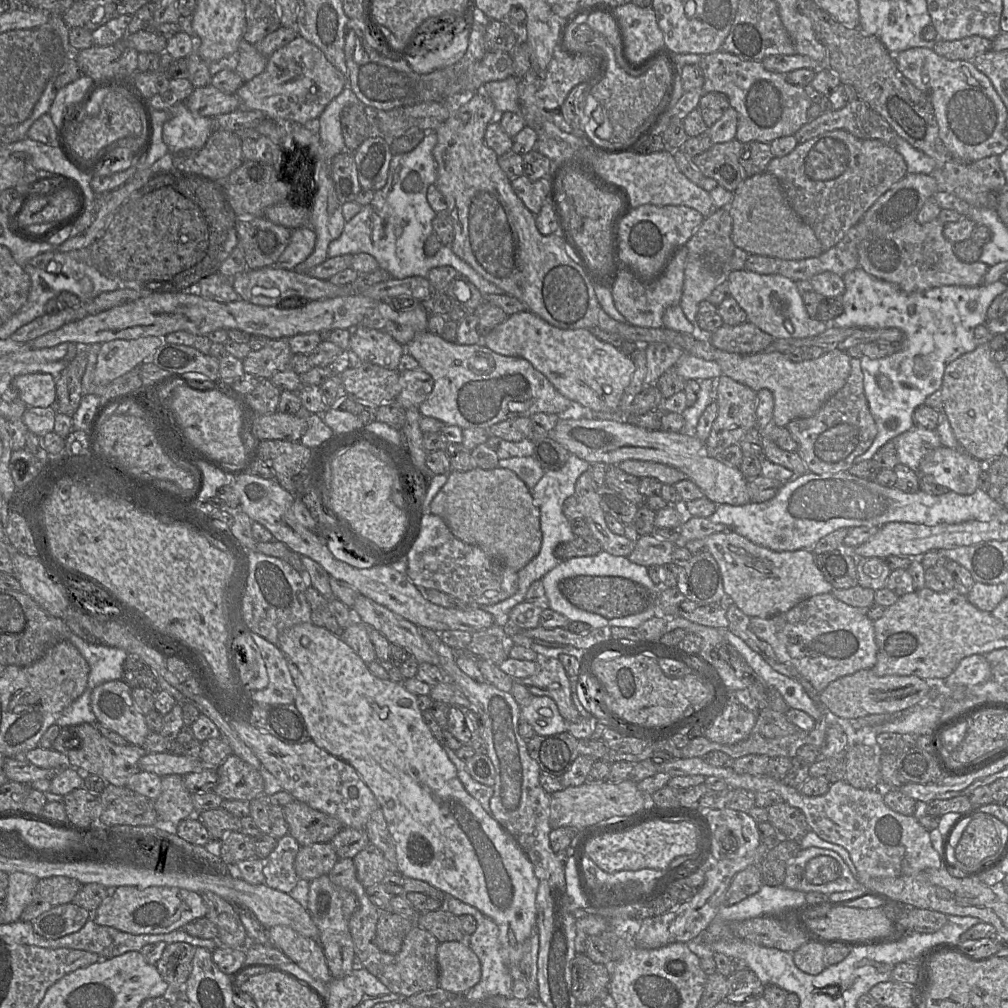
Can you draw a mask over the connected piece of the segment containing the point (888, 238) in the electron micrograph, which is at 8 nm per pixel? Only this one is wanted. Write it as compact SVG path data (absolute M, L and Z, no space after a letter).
M936 218L920 224L916 220L884 235L872 235L858 246L858 263L866 273L892 283L907 293L920 292L941 286L981 286L989 266L981 261L965 263L954 253L954 244L948 241L944 234L944 223Z

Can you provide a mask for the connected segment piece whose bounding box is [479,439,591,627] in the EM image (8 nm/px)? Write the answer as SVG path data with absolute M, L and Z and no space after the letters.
M526 439L520 442L502 440L496 450L499 459L498 467L509 469L516 473L531 491L534 503L540 510L540 527L542 532L542 544L539 554L518 572L517 592L510 598L497 604L479 606L493 616L496 625L502 627L508 627L510 611L517 604L525 601L530 585L536 580L541 580L559 564L560 561L554 555L555 548L561 543L575 539L576 536L571 530L571 521L565 517L562 506L567 498L575 494L575 485L580 475L590 469L591 466L588 461L570 454L566 464L561 469L544 473L538 461L532 457L534 449L534 440Z

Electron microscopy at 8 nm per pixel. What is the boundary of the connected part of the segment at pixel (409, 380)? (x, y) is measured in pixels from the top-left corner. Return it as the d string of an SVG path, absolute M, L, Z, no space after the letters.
M420 367L400 373L400 392L395 401L405 410L419 407L433 389L433 379Z

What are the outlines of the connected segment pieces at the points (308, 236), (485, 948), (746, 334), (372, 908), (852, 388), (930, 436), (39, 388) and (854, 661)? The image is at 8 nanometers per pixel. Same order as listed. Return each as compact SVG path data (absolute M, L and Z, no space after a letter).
M303 226L292 230L288 246L277 262L269 267L293 270L312 254L315 244L316 233L311 226Z
M446 894L444 898L444 907L455 916L469 914L476 920L476 929L470 936L469 947L479 958L481 964L480 981L465 992L464 998L470 1003L484 1003L491 996L512 996L513 978L511 977L509 966L503 961L501 956L501 944L499 942L499 929L497 924L488 916L484 915L475 907L468 905L459 899Z
M750 322L737 326L722 325L710 335L712 346L736 354L761 353L774 341L771 335Z
M338 859L328 876L334 884L350 890L357 897L358 906L349 920L349 930L359 965L376 976L392 992L400 994L404 998L437 988L439 986L437 963L439 941L437 938L419 925L414 925L404 938L398 953L390 954L380 950L376 945L376 927L380 909L371 902L365 887L359 882L353 859Z
M851 358L850 364L851 373L845 385L815 415L794 419L786 426L798 444L796 452L809 472L825 474L848 471L854 465L854 460L870 448L877 435L876 423L864 393L860 359Z
M913 427L894 439L898 461L913 471L918 471L921 460L932 450L940 447L941 441L936 430Z
M34 373L14 378L13 387L27 407L53 407L56 402L56 383L50 374Z
M825 593L802 600L785 613L769 618L751 617L750 628L771 646L781 662L792 665L821 692L834 680L875 665L875 632L866 610L849 606L832 593Z

